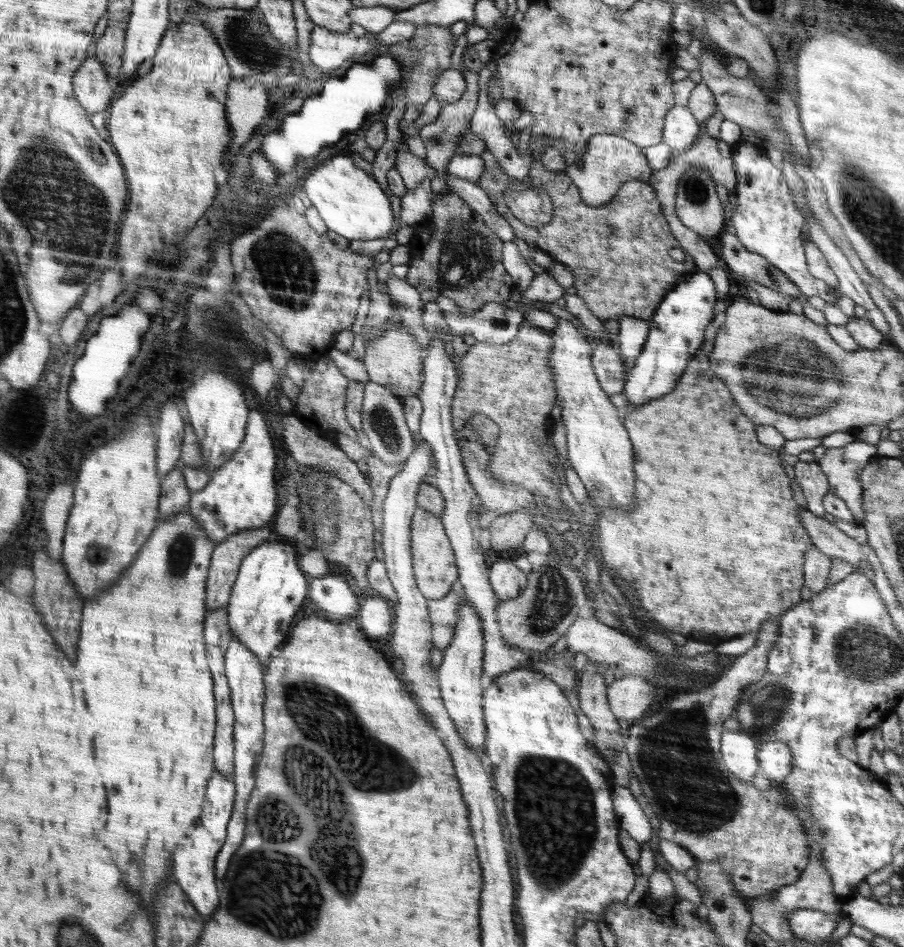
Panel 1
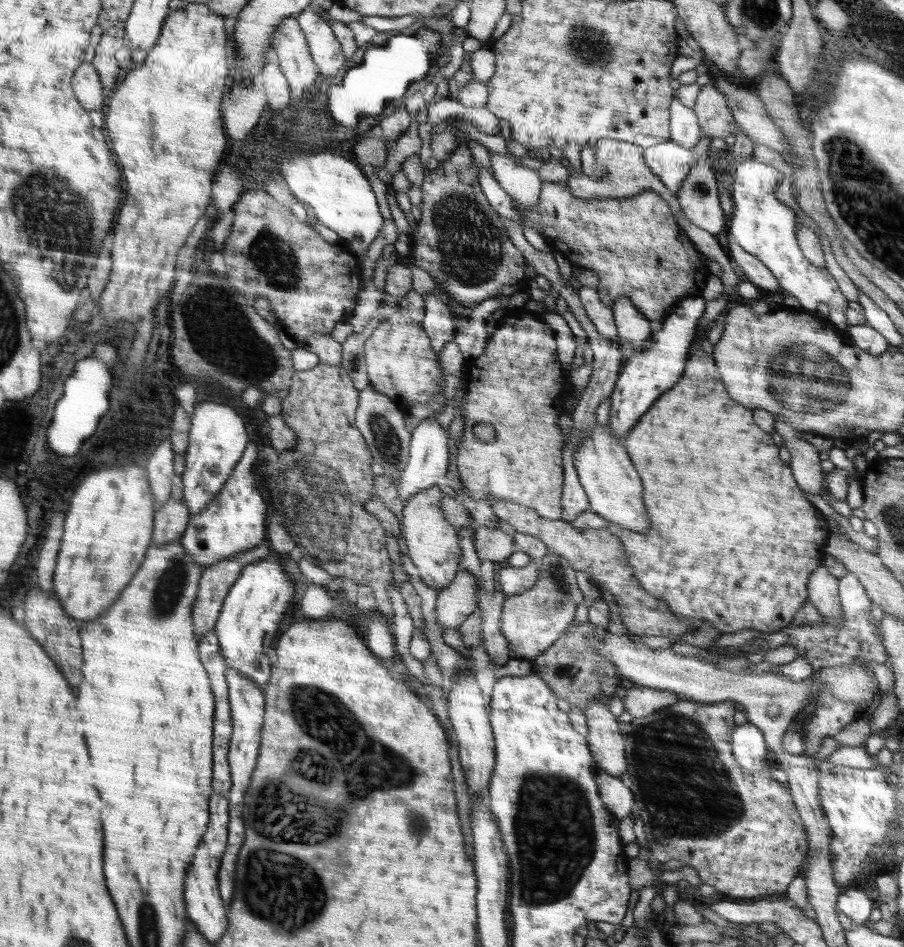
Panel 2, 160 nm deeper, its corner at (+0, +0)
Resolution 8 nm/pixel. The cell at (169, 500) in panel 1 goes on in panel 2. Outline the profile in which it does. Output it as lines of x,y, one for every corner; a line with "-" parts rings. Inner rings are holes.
170,494
170,499
157,512
154,544
170,544
180,540
189,526
190,517
185,498
173,500

